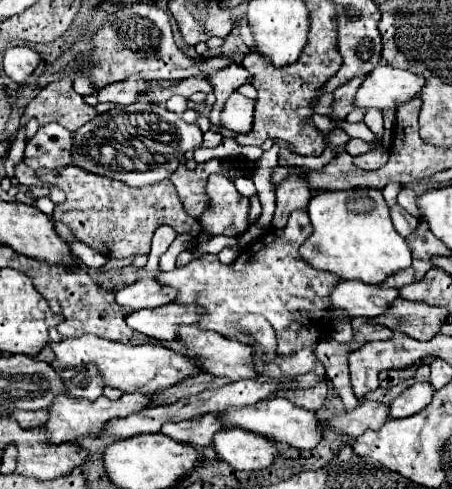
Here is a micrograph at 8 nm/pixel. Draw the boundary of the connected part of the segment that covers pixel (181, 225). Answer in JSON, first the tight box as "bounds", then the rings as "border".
{"bounds":[37,167,193,259],"border":[[[77,167],[39,169],[37,179],[57,185],[67,195],[61,205],[55,205],[53,219],[63,221],[79,241],[107,257],[125,259],[133,255],[149,255],[151,237],[161,225],[171,225],[177,233],[193,231],[193,217],[185,213],[175,185],[169,179],[145,189],[133,189],[121,181],[85,173]]]}

